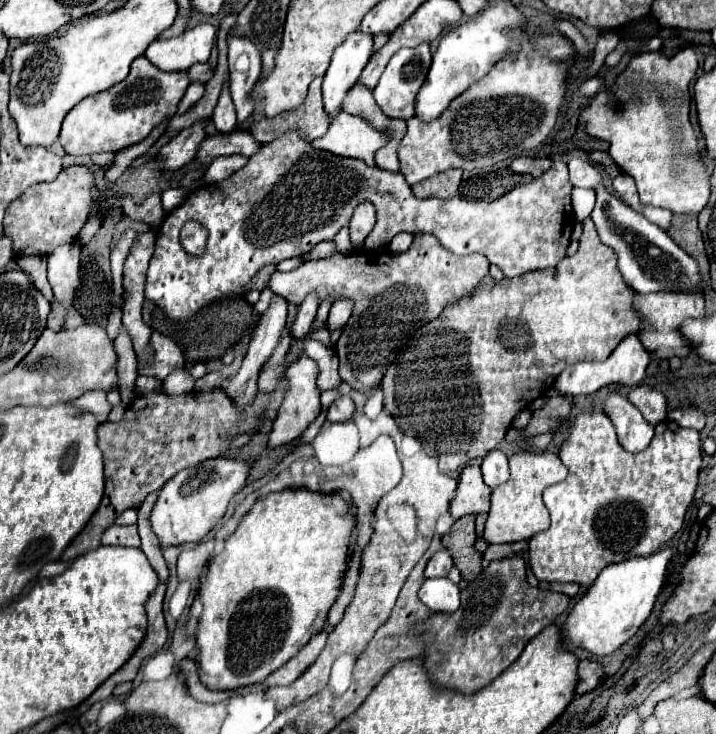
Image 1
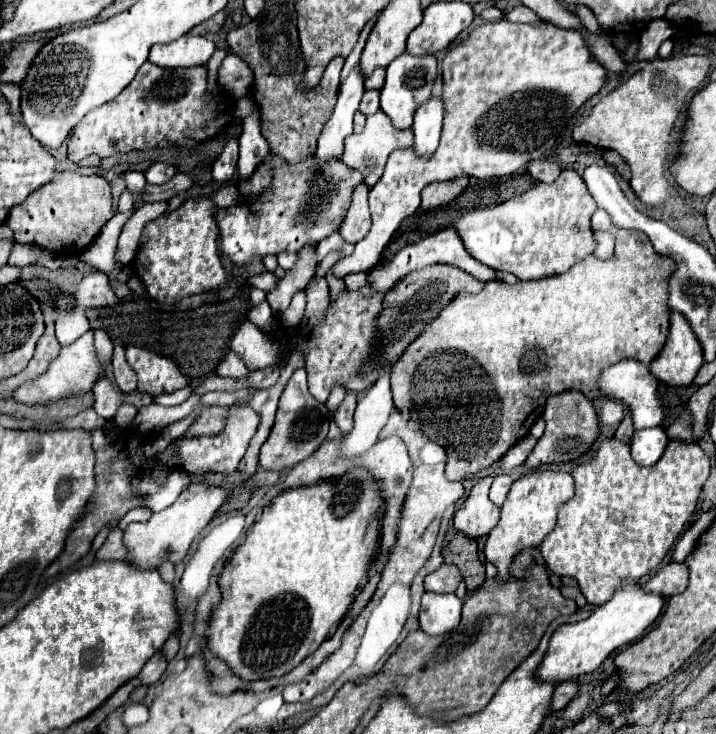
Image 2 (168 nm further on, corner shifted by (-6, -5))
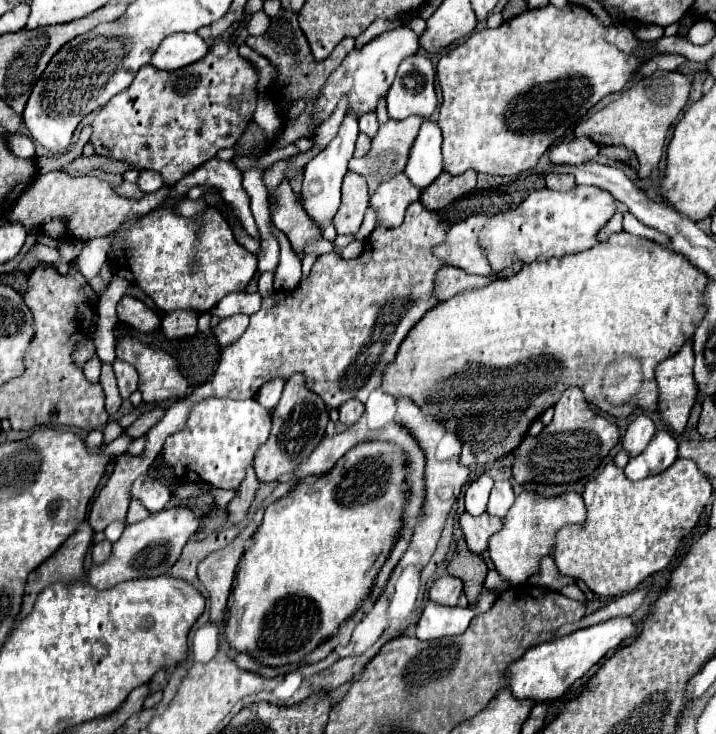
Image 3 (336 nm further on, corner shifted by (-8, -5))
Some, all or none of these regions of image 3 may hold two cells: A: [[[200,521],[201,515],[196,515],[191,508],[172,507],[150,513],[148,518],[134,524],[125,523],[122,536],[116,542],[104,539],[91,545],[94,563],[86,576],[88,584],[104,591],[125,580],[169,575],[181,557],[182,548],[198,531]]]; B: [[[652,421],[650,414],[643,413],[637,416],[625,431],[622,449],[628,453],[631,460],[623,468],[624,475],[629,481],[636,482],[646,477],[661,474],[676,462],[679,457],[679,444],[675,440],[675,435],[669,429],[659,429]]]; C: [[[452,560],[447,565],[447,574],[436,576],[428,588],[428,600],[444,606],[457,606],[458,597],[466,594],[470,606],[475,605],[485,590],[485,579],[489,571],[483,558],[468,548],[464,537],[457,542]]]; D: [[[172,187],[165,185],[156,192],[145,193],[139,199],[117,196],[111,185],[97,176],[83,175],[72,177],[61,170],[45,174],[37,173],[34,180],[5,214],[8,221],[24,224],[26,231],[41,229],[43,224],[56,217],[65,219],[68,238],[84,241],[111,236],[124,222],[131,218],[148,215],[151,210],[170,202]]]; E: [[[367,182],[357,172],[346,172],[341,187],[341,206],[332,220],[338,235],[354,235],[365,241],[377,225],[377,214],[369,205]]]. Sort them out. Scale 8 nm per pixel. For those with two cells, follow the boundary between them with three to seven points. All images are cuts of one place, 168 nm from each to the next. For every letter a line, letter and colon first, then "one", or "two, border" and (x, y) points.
A: two, border (112, 543), (109, 556), (100, 563), (94, 563)
B: two, border (657, 431), (647, 445), (631, 459)
C: two, border (446, 574), (457, 577), (462, 583), (463, 591)
D: one
E: two, border (369, 205), (365, 209), (362, 221), (354, 235)

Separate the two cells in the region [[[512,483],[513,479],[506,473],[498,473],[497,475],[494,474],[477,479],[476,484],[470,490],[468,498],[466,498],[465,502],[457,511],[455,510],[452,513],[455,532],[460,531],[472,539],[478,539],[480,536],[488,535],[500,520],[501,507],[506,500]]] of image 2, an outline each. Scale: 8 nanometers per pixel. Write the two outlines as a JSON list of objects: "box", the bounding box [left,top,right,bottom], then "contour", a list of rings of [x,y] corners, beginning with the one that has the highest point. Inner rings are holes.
[{"box":[489,473,513,507],"contour":[[[498,473],[493,475],[493,481],[489,488],[489,497],[494,504],[497,504],[499,507],[502,507],[510,487],[512,486],[513,479],[511,476],[506,473]]]},{"box":[452,475,501,539],"contour":[[[493,475],[479,478],[472,486],[468,498],[452,513],[455,532],[460,531],[472,539],[488,535],[500,520],[501,507],[489,497]]]}]

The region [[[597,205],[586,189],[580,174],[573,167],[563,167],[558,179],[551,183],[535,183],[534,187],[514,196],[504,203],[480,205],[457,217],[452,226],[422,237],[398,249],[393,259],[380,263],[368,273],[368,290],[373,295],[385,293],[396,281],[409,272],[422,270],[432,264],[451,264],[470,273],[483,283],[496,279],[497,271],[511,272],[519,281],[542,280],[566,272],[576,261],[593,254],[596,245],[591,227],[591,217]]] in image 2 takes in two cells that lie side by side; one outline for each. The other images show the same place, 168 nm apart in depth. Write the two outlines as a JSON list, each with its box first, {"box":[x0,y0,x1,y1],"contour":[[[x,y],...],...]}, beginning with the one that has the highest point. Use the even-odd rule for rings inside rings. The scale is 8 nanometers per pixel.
[{"box":[452,167,597,281],"contour":[[[563,167],[558,179],[551,183],[535,183],[534,187],[504,203],[480,205],[457,217],[452,226],[472,258],[494,271],[511,272],[519,281],[542,280],[566,272],[576,261],[593,254],[596,245],[591,217],[597,205],[573,167]]]},{"box":[367,226,497,295],"contour":[[[451,226],[439,230],[436,233],[432,233],[432,235],[427,235],[427,237],[422,237],[419,241],[416,241],[416,243],[408,243],[408,245],[405,245],[402,249],[398,249],[393,259],[385,263],[380,263],[376,265],[375,268],[372,268],[367,276],[368,290],[371,291],[373,295],[385,293],[394,286],[396,281],[406,276],[409,272],[422,270],[425,266],[431,266],[432,264],[451,264],[454,267],[461,268],[461,270],[470,273],[475,279],[483,283],[496,279],[497,271],[494,271],[492,268],[472,258],[472,256],[466,252],[462,240],[458,237],[458,233],[456,233],[454,227]]]}]

